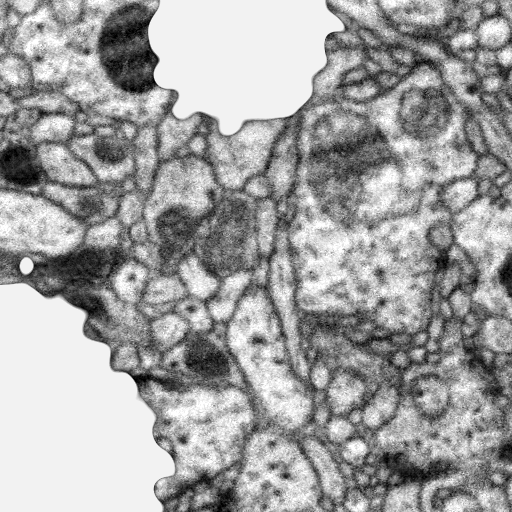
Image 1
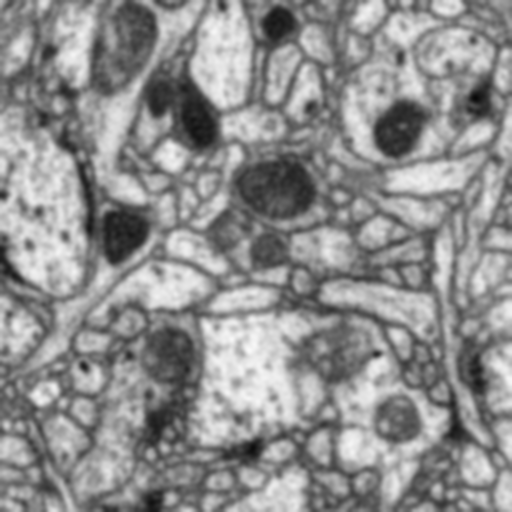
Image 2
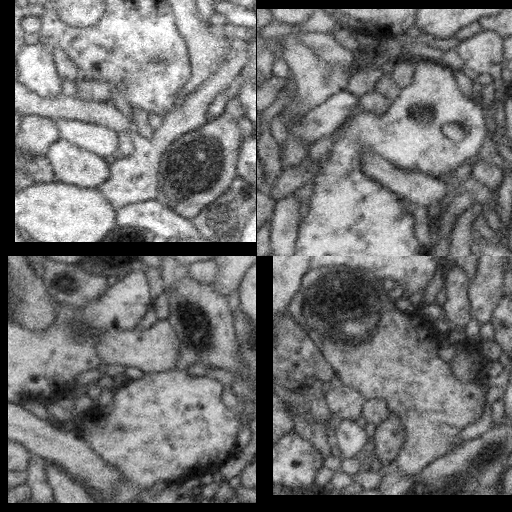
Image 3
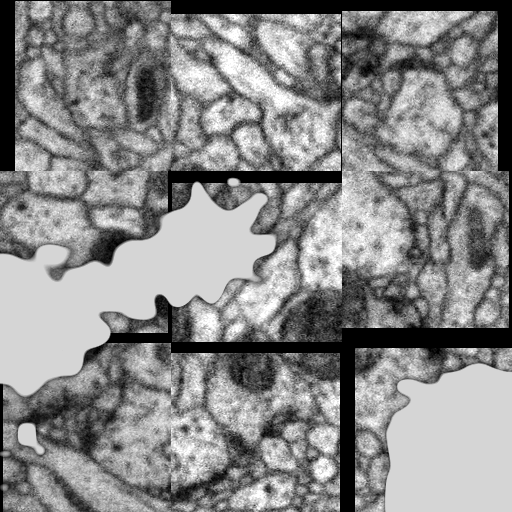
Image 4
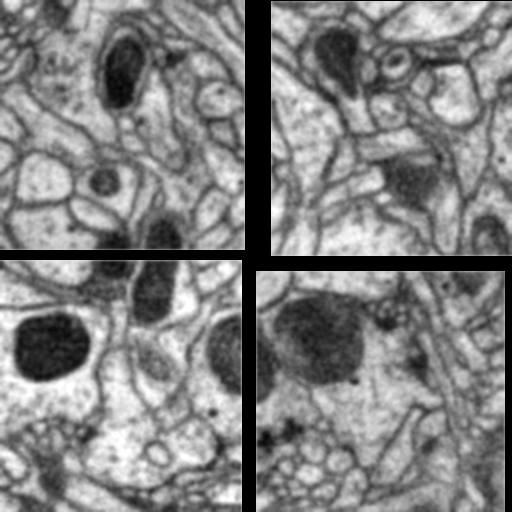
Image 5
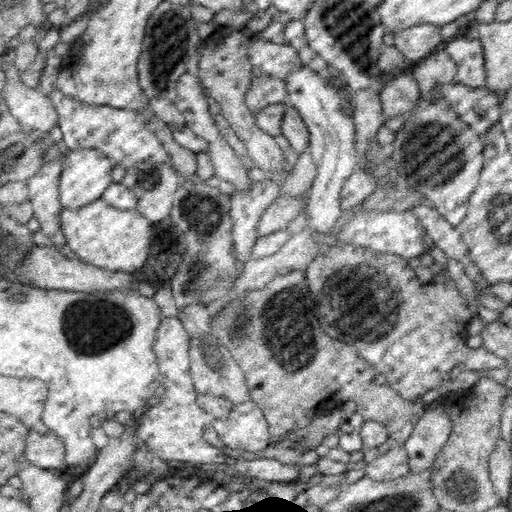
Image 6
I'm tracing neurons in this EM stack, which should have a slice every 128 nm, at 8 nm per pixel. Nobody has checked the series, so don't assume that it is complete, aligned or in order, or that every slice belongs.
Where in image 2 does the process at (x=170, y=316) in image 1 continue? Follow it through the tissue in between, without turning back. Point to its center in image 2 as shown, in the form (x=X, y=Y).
(x=137, y=35)

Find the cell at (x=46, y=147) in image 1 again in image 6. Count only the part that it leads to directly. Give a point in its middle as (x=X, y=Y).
(x=88, y=176)

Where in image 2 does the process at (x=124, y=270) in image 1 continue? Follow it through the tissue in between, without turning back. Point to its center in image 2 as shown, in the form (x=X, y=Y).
(x=171, y=157)

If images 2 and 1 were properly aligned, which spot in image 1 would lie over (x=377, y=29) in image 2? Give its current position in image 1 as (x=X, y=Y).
(x=34, y=71)

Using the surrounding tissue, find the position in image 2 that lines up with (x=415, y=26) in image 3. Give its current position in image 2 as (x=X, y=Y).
(x=487, y=397)

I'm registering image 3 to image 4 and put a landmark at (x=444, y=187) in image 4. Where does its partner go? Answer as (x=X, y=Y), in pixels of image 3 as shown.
(x=447, y=210)

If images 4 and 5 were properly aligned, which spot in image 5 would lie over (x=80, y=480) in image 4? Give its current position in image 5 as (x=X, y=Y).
(x=62, y=482)

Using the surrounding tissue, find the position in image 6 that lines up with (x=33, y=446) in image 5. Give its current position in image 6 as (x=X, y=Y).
(x=84, y=426)

